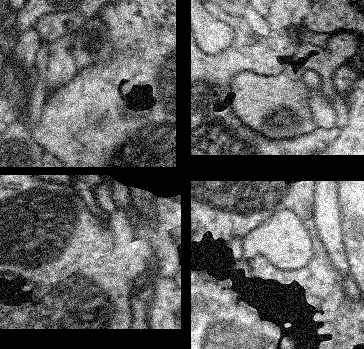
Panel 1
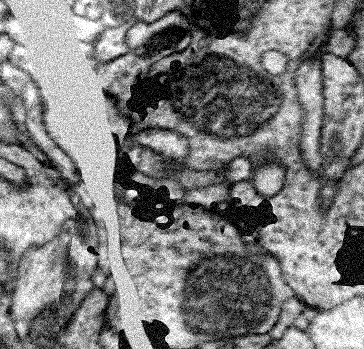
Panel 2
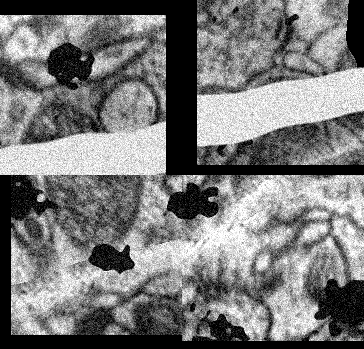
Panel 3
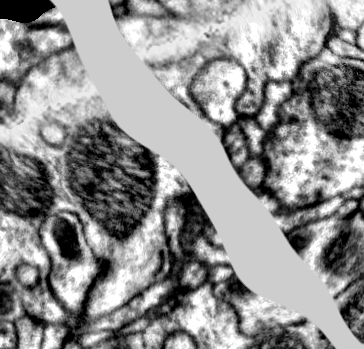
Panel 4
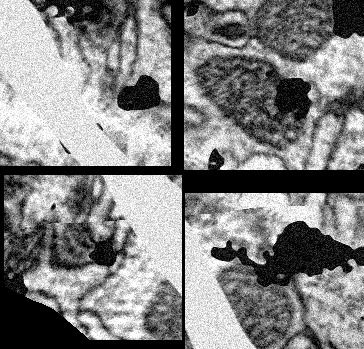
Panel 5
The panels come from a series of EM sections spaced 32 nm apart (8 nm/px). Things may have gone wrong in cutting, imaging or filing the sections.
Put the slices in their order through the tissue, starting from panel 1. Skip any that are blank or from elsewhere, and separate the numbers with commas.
1, 3, 5, 4, 2

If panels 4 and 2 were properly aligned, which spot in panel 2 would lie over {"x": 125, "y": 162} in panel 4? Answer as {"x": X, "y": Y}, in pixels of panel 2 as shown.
{"x": 230, "y": 114}

